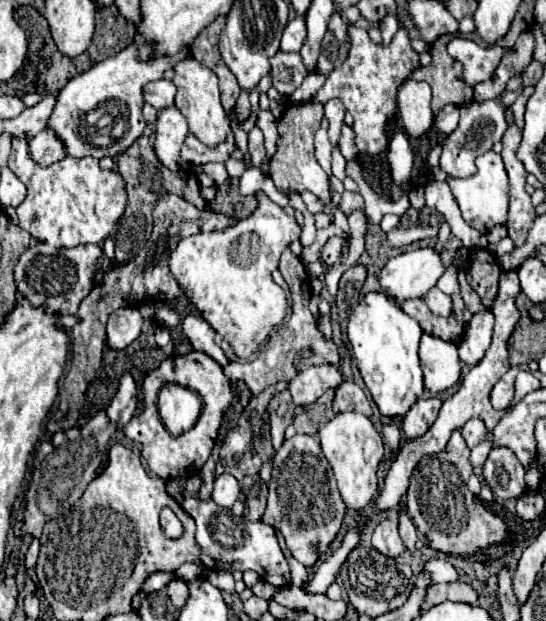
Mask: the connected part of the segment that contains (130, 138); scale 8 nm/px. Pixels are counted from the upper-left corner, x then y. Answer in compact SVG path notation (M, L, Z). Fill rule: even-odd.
M132 43L124 51L96 63L88 71L70 79L56 95L56 103L48 119L48 129L52 129L64 143L70 157L102 159L110 153L110 157L116 159L120 153L124 153L146 127L142 117L142 87L160 79L166 69L174 67L178 61L182 61L182 57L190 55L188 49L184 49L174 57L154 57L140 63L136 59L138 47L140 43ZM92 111L98 111L96 119L88 121L88 113Z

